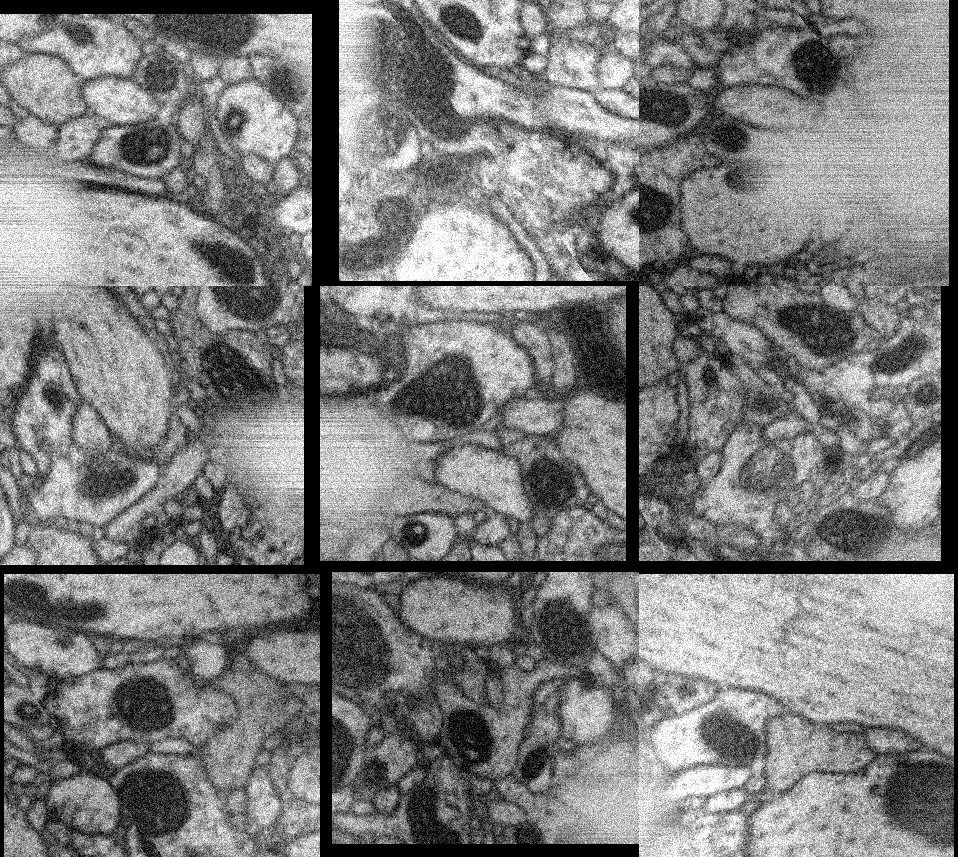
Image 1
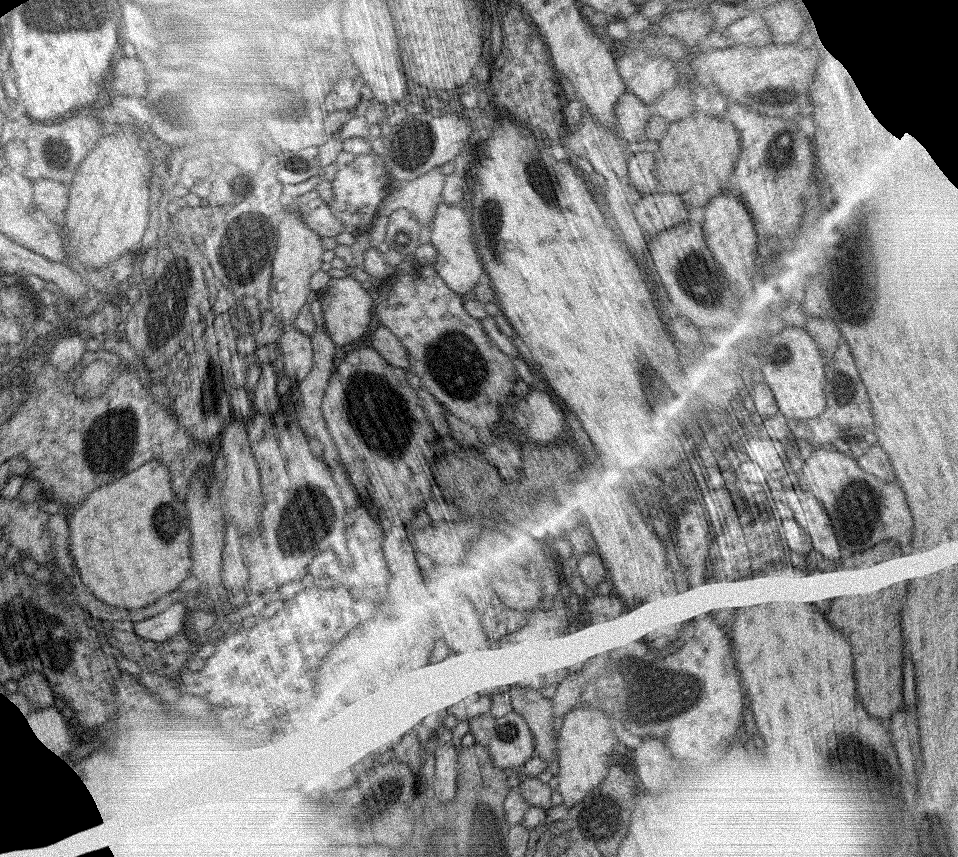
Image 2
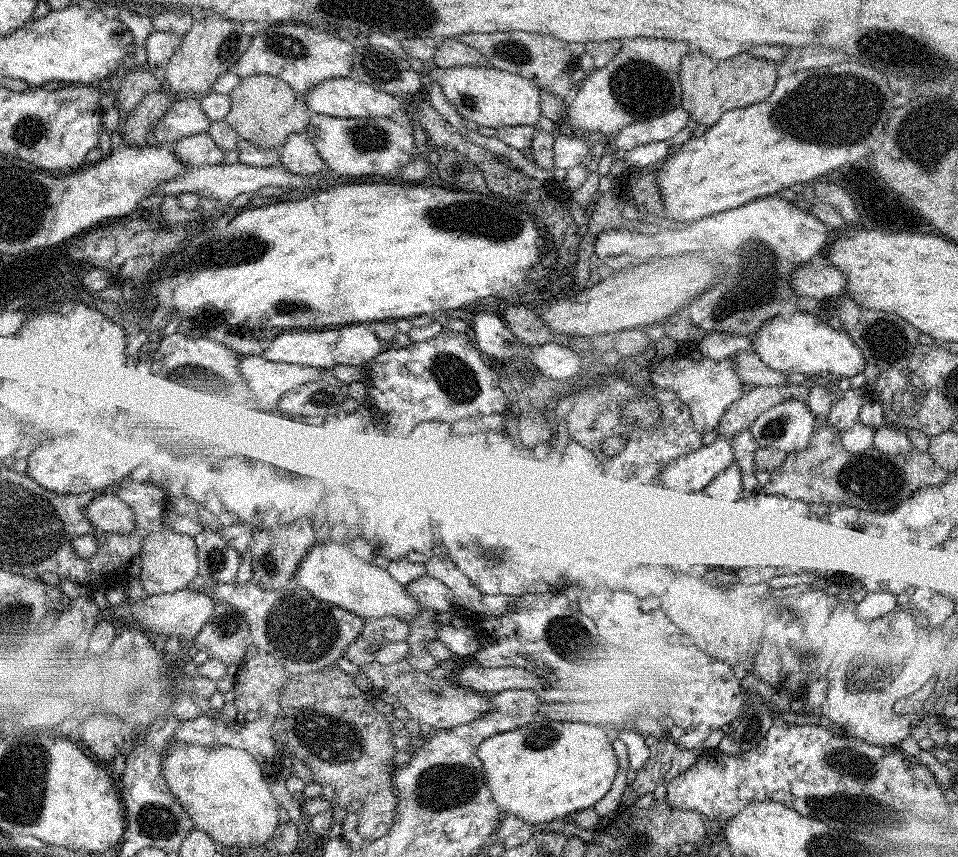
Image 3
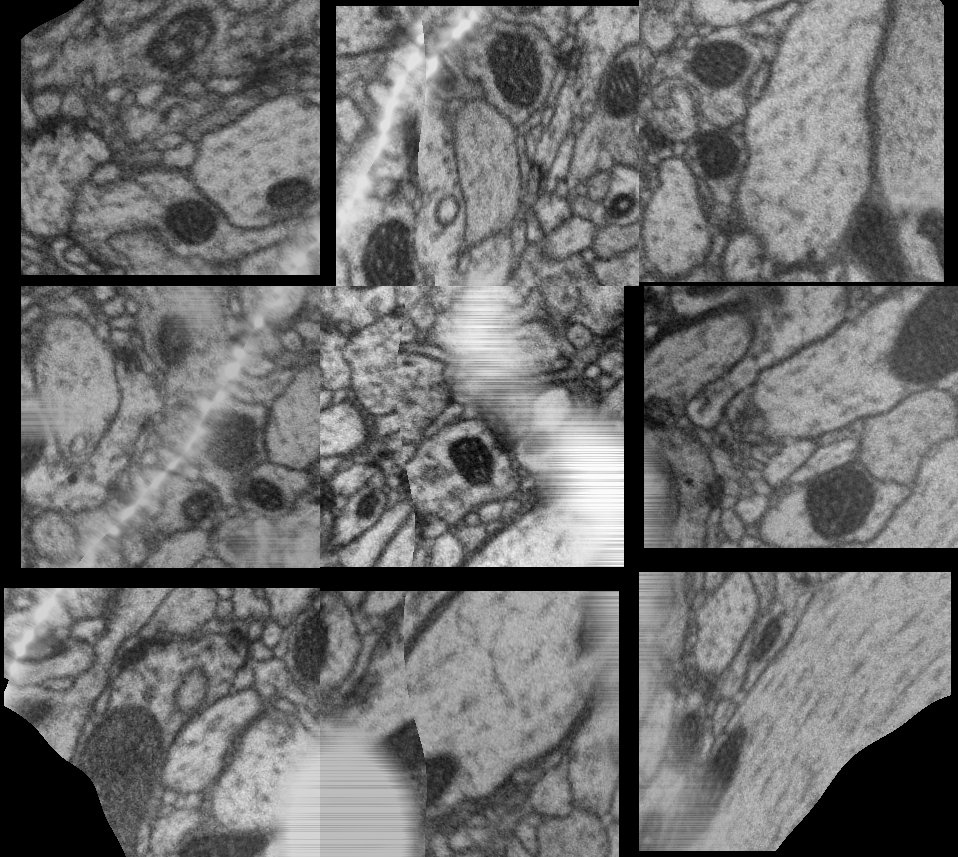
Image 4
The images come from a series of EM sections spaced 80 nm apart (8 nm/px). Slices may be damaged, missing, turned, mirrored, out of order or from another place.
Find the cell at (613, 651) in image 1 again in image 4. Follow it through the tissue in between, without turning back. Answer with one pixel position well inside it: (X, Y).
(358, 555)

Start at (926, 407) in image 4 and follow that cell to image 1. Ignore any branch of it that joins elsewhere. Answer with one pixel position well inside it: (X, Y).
(797, 748)

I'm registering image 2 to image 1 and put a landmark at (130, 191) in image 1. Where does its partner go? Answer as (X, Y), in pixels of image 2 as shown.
(650, 292)

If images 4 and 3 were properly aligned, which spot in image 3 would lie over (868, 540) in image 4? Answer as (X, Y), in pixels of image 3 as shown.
(627, 38)

